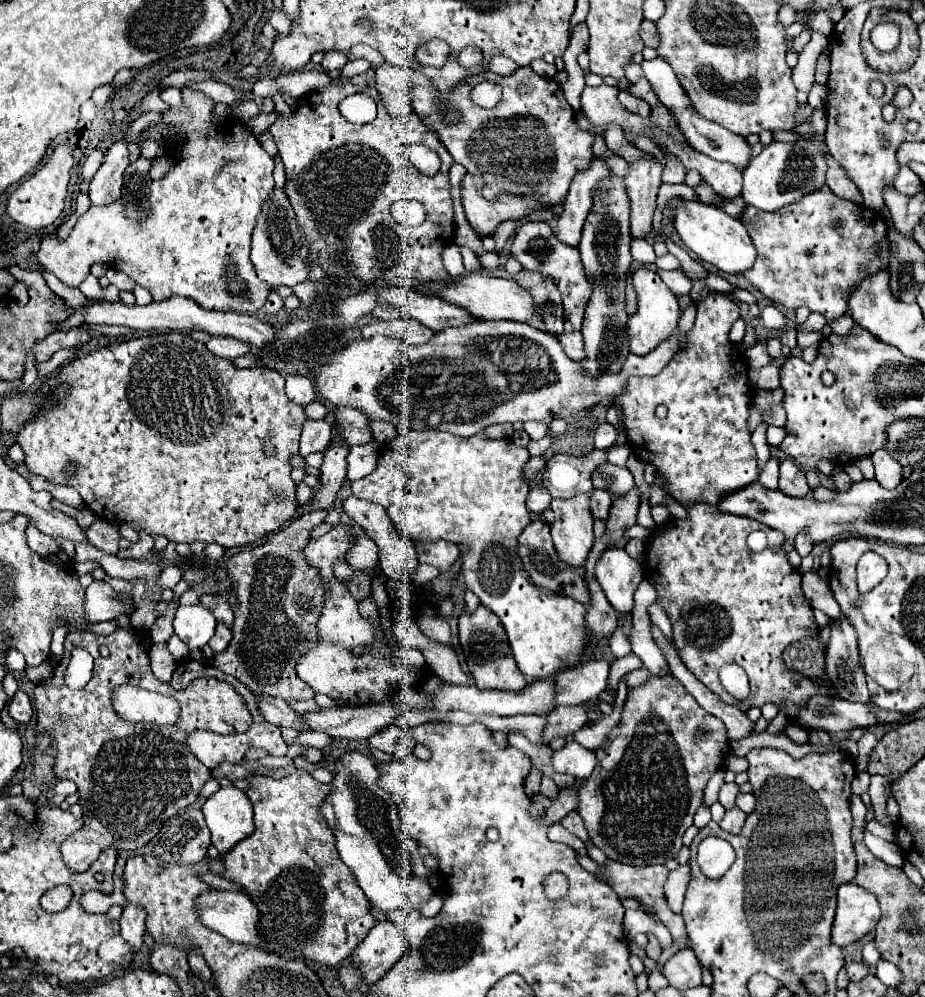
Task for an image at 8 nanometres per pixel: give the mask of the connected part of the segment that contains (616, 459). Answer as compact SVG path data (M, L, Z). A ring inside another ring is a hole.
M613 445L607 449L607 461L613 465L619 465L619 467L625 467L629 455L631 455L629 445Z

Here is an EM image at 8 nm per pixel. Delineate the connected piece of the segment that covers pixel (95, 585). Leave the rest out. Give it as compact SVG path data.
M93 581L85 589L85 603L83 603L83 619L87 623L99 623L115 619L121 613L127 613L127 609L133 611L133 603L125 605L119 595L111 589L105 581Z

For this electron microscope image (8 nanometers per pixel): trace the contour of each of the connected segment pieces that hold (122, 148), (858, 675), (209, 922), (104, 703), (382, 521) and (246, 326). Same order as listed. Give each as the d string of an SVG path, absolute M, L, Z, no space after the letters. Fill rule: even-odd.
M115 143L105 151L103 163L91 179L89 197L93 205L109 205L121 197L123 173L129 165L129 151L125 143Z
M841 615L831 623L831 639L825 651L825 669L841 699L859 703L869 701L865 673L859 663L857 633L847 615Z
M209 889L209 891L203 891L199 897L195 897L195 909L197 909L199 921L207 929L221 933L229 941L245 943L245 945L259 945L261 943L261 935L257 933L257 907L253 905L253 901L245 893Z
M117 627L117 629L121 629L121 631L115 631L115 633L111 633L111 635L93 635L93 633L75 633L75 631L71 631L71 633L67 633L67 637L65 637L65 655L63 655L63 659L59 661L59 665L55 667L55 671L53 671L53 677L51 679L47 679L47 681L43 681L43 683L39 683L37 687L35 687L35 711L37 711L37 731L39 733L47 733L53 741L53 773L59 777L59 779L71 779L71 781L75 781L77 783L77 787L79 787L79 805L81 805L81 809L83 809L83 821L85 821L85 825L79 829L79 831L75 831L69 839L65 839L63 841L63 845L61 845L61 855L63 855L63 863L69 867L69 869L73 869L73 871L77 871L77 873L81 873L81 871L87 871L91 865L93 865L93 861L99 857L99 851L103 851L105 847L113 847L113 849L117 849L117 851L133 851L133 849L141 849L143 845L147 845L157 833L159 833L159 829L161 829L161 825L169 819L169 817L173 817L173 815L177 815L181 809L185 809L185 807L189 807L191 803L195 803L197 801L197 793L199 793L199 789L201 789L201 785L211 777L211 771L205 767L205 765L201 765L199 763L199 759L191 753L191 749L187 747L187 737L195 731L195 729L205 729L205 731L212 731L219 734L230 734L230 733L244 733L249 729L249 725L251 725L251 715L249 715L249 711L245 709L245 703L241 701L241 697L235 693L235 689L229 685L229 683L225 683L225 681L219 681L219 679L197 679L197 681L193 681L193 683L189 683L187 685L187 689L185 691L181 691L181 695L179 695L179 691L175 691L169 683L163 683L163 681L159 681L155 675L153 675L153 671L151 671L151 661L149 661L149 643L147 643L147 631L145 629L135 629L135 627L131 627L131 629L123 629L123 627ZM101 645L105 645L107 649L109 649L109 655L101 655L101 651L99 651L99 647ZM77 647L81 647L81 649L85 649L85 651L89 651L91 653L91 657L95 659L95 667L93 667L93 677L89 679L89 683L85 685L85 689L79 689L79 691L75 691L75 689L69 689L67 685L65 685L65 673L67 673L67 665L69 665L69 659L71 659L71 653L73 653L73 649L77 649ZM121 685L135 685L135 687L141 687L141 689L149 689L149 691L157 691L157 693L163 693L163 695L173 695L173 697L177 697L179 701L181 701L181 717L179 717L179 721L175 723L175 725L165 725L165 727L161 727L161 725L145 725L145 723L131 723L131 721L125 721L123 717L119 717L117 713L115 713L115 709L113 709L113 691L117 689L117 687L121 687Z
M355 495L347 497L343 501L343 511L377 543L377 549L379 549L379 567L381 571L389 577L389 579L395 579L395 581L401 581L405 577L411 577L415 573L415 567L417 567L417 557L415 557L415 545L411 539L399 535L395 529L393 529L393 523L391 519L387 517L383 505L379 503L373 503L373 501L365 501L365 499L359 499Z
M169 297L165 301L153 301L149 305L125 305L125 303L105 303L105 301L95 301L95 303L89 303L81 309L73 309L75 311L81 311L83 317L85 317L85 323L87 325L125 325L125 327L131 327L131 329L171 329L171 331L207 331L211 335L229 335L229 337L235 337L235 339L241 339L245 343L251 343L253 347L261 347L265 341L269 341L269 337L273 337L273 325L269 323L263 323L251 315L243 315L243 313L235 313L235 311L209 311L209 309L201 309L201 305L197 305L195 301L189 301L185 297Z

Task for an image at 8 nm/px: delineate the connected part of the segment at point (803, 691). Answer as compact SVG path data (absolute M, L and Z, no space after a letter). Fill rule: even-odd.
M697 501L693 505L687 505L687 511L691 511L691 513L685 519L669 519L665 525L659 525L653 531L653 535L649 537L649 541L645 545L645 555L643 555L645 579L653 581L655 589L657 589L655 603L665 609L671 623L679 621L679 631L673 631L673 635L675 635L673 641L675 641L681 661L703 685L707 685L713 693L717 693L723 703L731 703L731 705L737 705L743 711L747 711L751 707L763 707L765 703L771 701L777 707L783 705L787 717L793 717L793 713L797 713L797 709L801 709L801 705L805 705L809 697L825 695L827 691L819 689L819 683L805 679L797 671L791 671L781 657L787 645L791 645L793 641L799 641L803 637L817 635L817 631L819 631L819 627L815 625L815 619L813 619L813 611L803 597L801 573L791 567L791 563L787 561L787 555L779 549L785 543L785 537L781 537L781 533L777 533L775 529L767 529L765 525L761 525L749 517L723 513L709 503ZM755 529L761 529L769 535L769 545L761 553L749 551L747 543L745 543L747 535ZM661 573L665 577L673 577L671 587L663 587L665 577ZM725 663L737 663L749 675L751 693L745 701L737 701L733 695L729 695L723 689L723 685L717 677L717 671Z

